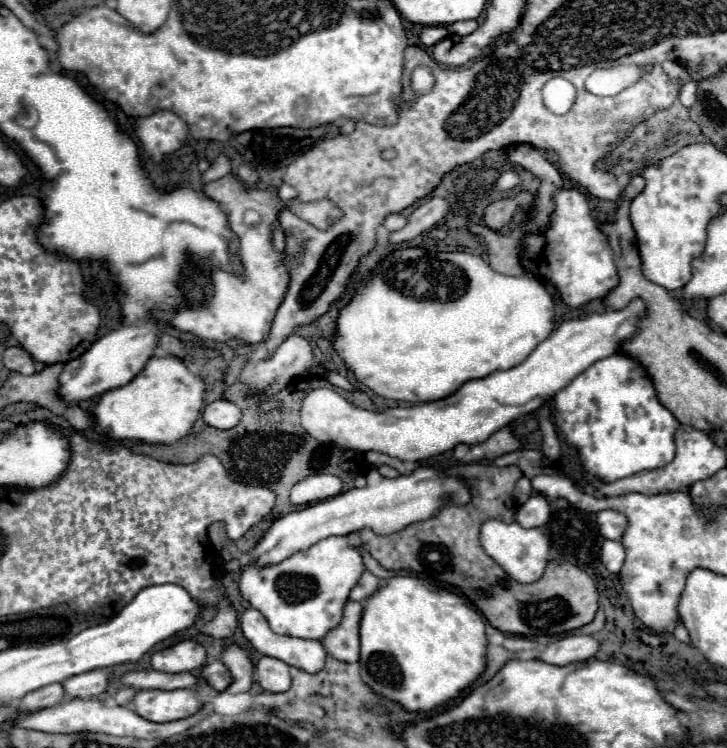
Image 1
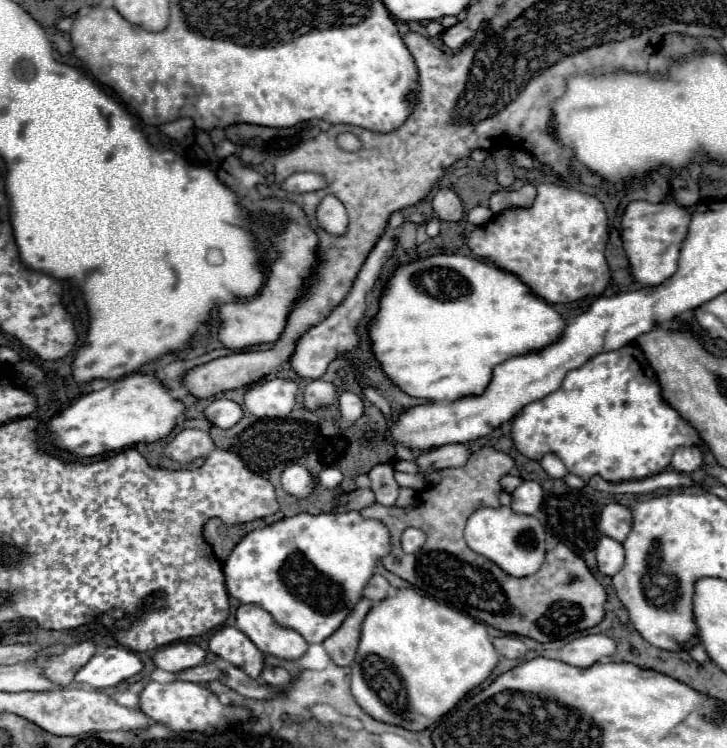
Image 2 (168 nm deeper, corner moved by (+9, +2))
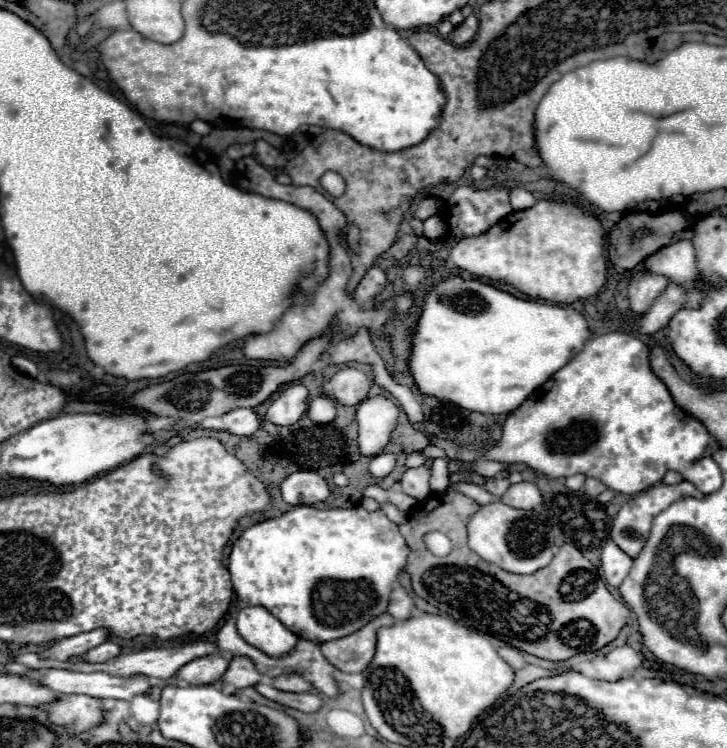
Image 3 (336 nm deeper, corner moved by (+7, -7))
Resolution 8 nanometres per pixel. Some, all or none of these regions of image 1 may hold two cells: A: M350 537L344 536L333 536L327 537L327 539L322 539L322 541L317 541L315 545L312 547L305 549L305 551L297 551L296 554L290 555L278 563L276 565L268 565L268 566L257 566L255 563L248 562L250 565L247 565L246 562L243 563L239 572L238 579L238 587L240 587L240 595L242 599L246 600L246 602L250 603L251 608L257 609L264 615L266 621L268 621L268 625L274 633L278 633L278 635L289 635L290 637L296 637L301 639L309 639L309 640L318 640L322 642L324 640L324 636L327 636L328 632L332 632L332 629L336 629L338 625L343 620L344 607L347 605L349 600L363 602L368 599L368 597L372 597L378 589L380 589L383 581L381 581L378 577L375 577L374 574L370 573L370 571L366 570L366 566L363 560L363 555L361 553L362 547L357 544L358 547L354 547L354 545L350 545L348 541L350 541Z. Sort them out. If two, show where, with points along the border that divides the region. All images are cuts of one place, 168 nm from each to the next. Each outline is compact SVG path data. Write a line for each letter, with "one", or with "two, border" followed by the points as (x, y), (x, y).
A: two, border (365, 569), (351, 589), (348, 596), (349, 599)

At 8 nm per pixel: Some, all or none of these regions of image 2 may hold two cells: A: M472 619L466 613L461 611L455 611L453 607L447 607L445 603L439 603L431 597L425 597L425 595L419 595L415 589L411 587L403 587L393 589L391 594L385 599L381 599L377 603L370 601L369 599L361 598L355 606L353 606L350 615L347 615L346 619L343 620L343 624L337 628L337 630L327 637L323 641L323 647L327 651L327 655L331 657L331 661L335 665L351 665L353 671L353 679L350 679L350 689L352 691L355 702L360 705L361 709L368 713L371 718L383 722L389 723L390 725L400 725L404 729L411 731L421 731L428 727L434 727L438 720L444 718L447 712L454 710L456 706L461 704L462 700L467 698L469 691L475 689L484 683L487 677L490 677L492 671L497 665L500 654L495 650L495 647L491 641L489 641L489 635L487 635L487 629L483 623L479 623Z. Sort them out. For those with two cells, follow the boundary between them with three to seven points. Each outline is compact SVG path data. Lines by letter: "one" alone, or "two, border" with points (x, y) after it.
A: two, border (372, 602), (359, 627), (359, 637), (353, 663)

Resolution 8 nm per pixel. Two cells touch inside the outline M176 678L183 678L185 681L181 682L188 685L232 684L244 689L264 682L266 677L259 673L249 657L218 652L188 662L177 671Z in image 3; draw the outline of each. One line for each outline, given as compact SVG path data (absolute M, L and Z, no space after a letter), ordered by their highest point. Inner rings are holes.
M220 652L202 656L181 667L176 678L183 678L185 681L181 682L188 685L220 684L231 659L232 655Z
M237 656L230 660L229 667L222 676L220 684L221 686L232 684L237 689L244 689L264 682L265 678L255 667L253 660L247 656Z

